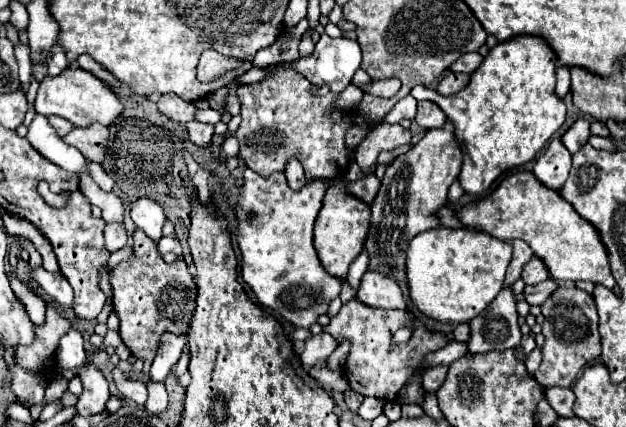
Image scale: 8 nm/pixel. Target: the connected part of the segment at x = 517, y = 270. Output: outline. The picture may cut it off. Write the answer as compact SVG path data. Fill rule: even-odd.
M511 240L511 246L513 246L513 260L511 260L509 270L507 270L505 286L511 286L521 276L521 270L525 268L527 260L531 260L535 256L531 252L531 248L527 248L527 244L523 244L521 240Z

